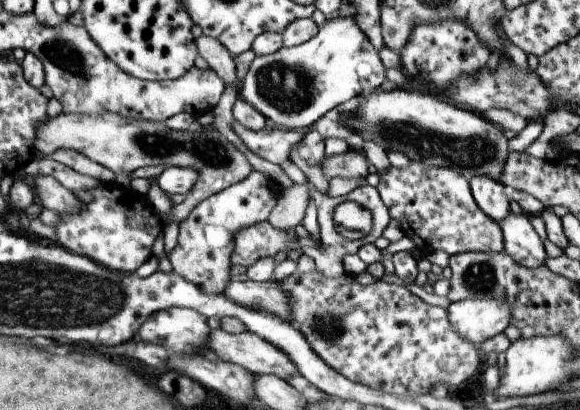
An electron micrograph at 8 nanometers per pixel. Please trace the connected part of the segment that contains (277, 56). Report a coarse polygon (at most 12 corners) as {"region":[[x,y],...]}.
{"region":[[353,16],[260,56],[239,97],[309,130],[386,67]]}

